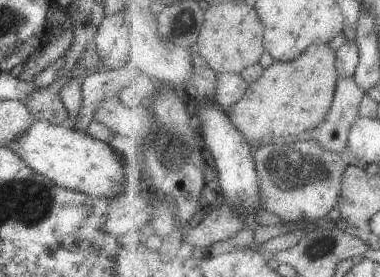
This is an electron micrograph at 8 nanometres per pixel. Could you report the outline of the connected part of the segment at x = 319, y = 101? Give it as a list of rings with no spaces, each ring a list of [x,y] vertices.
[[[316,43],[313,44],[311,48],[309,48],[295,63],[291,61],[291,63],[277,63],[277,65],[273,65],[273,67],[269,67],[267,69],[267,73],[263,75],[263,79],[259,79],[257,83],[253,83],[251,85],[250,90],[247,92],[247,95],[237,103],[233,104],[230,108],[230,116],[233,118],[233,121],[235,122],[235,125],[241,129],[241,131],[251,140],[256,139],[260,143],[267,143],[267,144],[273,144],[275,142],[284,142],[287,140],[298,140],[300,138],[307,137],[308,134],[313,133],[315,129],[317,129],[319,126],[323,125],[328,118],[328,115],[332,112],[336,95],[338,92],[338,85],[340,83],[341,75],[340,69],[337,65],[338,62],[338,52],[333,51],[331,49],[331,45],[328,44],[320,44]]]

